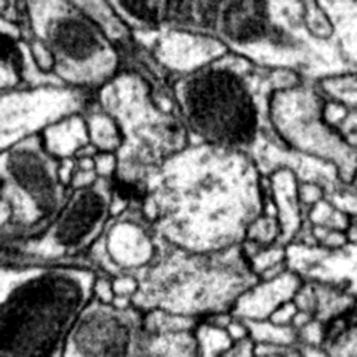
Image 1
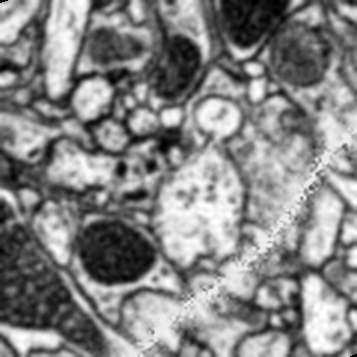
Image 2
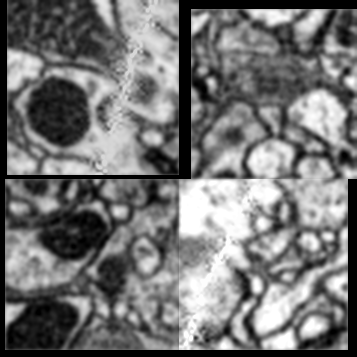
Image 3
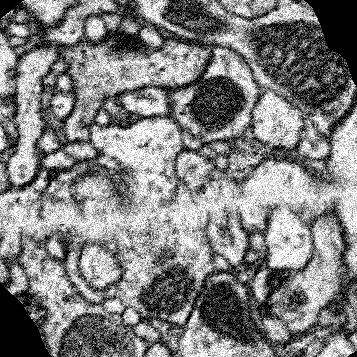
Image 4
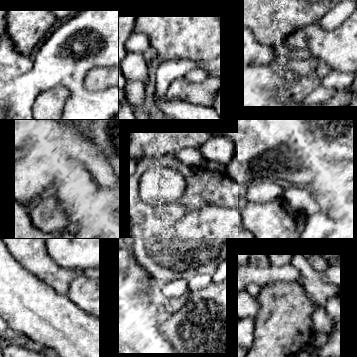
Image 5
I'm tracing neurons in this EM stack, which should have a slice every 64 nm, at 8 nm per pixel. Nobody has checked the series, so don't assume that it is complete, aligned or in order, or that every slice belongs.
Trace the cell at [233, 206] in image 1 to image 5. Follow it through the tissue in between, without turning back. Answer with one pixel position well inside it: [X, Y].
[343, 49]

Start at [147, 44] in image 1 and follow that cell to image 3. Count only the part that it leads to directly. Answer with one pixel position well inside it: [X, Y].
[334, 67]

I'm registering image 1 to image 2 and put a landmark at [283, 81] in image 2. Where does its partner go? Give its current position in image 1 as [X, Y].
[119, 317]

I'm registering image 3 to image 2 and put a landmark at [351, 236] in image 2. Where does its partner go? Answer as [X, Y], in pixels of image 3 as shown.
[286, 339]

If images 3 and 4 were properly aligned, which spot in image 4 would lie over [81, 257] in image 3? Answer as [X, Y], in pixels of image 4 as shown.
[197, 314]

